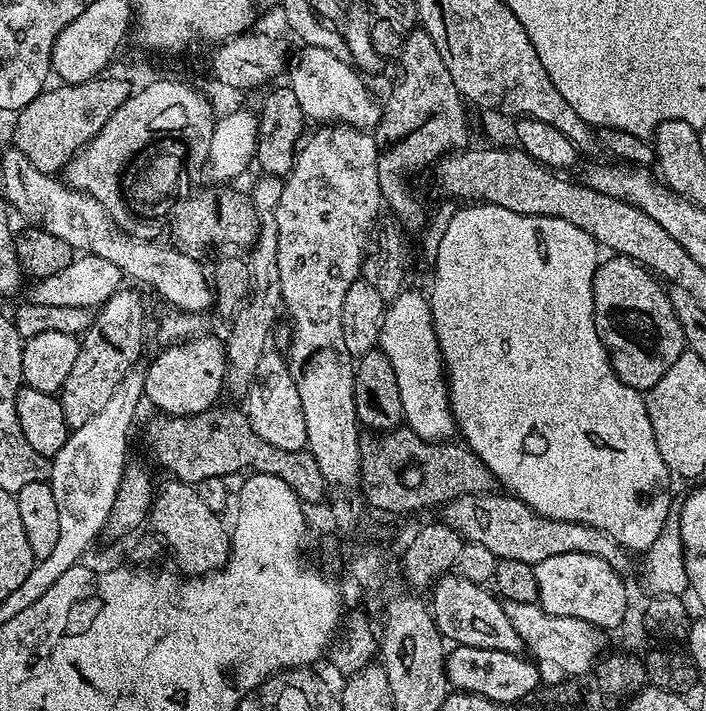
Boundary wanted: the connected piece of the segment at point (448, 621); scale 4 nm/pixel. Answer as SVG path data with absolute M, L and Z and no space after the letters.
M445 574L431 585L430 611L441 636L453 645L465 644L486 650L523 653L525 644L507 618L503 603L486 589L488 588L459 574Z

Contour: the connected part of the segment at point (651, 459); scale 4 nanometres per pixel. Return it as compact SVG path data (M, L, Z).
M477 203L475 206L464 206L454 214L454 218L447 227L447 233L443 235L442 242L439 243L438 256L434 261L436 269L432 272L432 292L430 291L430 303L432 305L432 321L436 327L436 337L438 338L438 346L440 347L440 356L444 359L444 371L448 378L448 397L452 403L452 413L456 419L456 426L459 435L462 437L466 447L478 454L478 458L482 458L482 462L486 462L486 466L494 475L501 485L504 484L509 493L518 497L523 504L529 504L538 514L542 514L546 518L558 518L566 522L582 522L586 526L598 526L598 530L606 530L606 534L610 534L614 538L614 542L618 542L629 553L643 554L647 552L650 546L654 546L654 538L658 538L662 526L666 526L666 522L670 518L668 512L672 508L672 492L668 489L668 480L670 480L669 470L658 454L657 443L654 438L654 429L650 424L650 415L647 414L644 405L644 396L637 392L635 388L626 386L626 382L622 382L618 378L618 374L612 368L612 363L608 357L608 352L604 348L604 344L600 341L600 334L596 331L596 318L592 315L594 310L594 298L592 297L592 283L594 282L594 274L596 273L596 265L598 263L598 245L594 238L590 238L590 234L586 234L586 230L578 230L578 226L574 226L570 222L566 222L562 218L546 218L545 216L527 216L526 214L514 214L510 210L506 210L502 206L494 206L493 204Z

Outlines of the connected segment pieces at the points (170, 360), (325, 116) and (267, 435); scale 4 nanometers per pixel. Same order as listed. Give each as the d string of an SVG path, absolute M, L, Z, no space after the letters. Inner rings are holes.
M197 334L191 338L172 342L165 352L151 358L146 372L144 395L147 403L156 407L157 413L165 416L193 416L207 412L226 388L228 354L223 339Z
M301 47L296 61L291 61L287 69L287 87L294 90L298 106L309 121L320 120L325 125L349 124L351 128L375 129L382 115L381 101L376 101L374 93L368 89L363 75L351 63L342 62L330 50ZM292 68L292 69L291 69ZM364 79L364 80L363 80Z
M266 350L262 358L258 358L255 377L246 393L248 405L248 421L250 426L270 446L278 446L278 450L291 452L305 451L306 418L302 412L302 398L298 396L298 386L288 369L287 359L273 350Z

